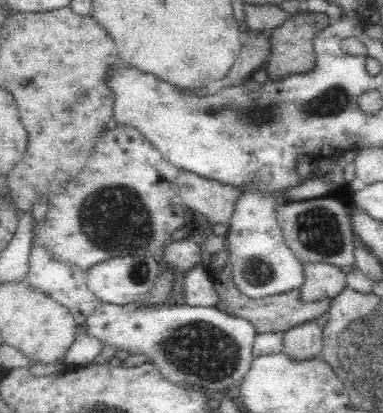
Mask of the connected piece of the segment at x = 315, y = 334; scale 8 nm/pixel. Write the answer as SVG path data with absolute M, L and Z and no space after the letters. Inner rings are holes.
M316 320L305 321L285 331L282 335L283 352L294 360L305 360L322 352L324 344L323 329Z

